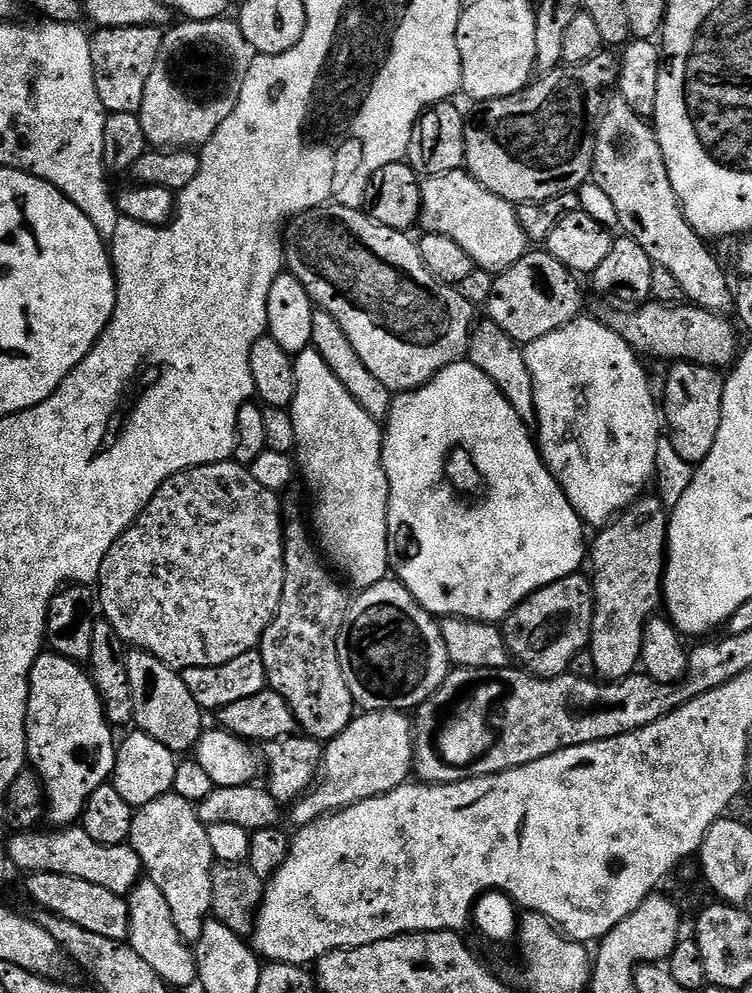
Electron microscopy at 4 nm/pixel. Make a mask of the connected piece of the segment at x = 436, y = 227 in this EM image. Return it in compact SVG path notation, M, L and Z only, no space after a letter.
M466 170L427 177L420 186L420 206L419 227L424 227L425 233L454 238L454 242L470 254L477 268L499 274L529 251L530 241L518 222L515 207L486 190L486 186L479 184Z

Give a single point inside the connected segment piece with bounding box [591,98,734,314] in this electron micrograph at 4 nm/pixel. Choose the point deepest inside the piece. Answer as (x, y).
(627, 163)

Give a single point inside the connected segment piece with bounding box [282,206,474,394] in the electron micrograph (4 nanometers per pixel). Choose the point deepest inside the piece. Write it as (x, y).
(406, 326)

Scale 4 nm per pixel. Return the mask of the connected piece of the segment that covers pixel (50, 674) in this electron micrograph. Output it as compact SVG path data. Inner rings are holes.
M41 654L28 675L27 763L44 783L46 816L56 826L72 826L83 817L90 794L111 781L116 765L118 744L112 741L113 725L104 716L104 703L91 675L80 668L77 661L65 656Z

